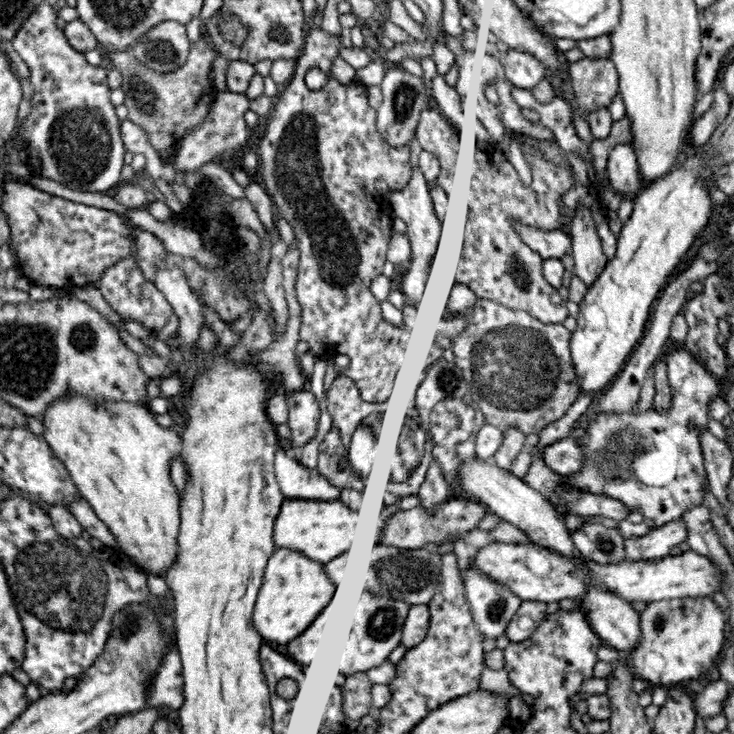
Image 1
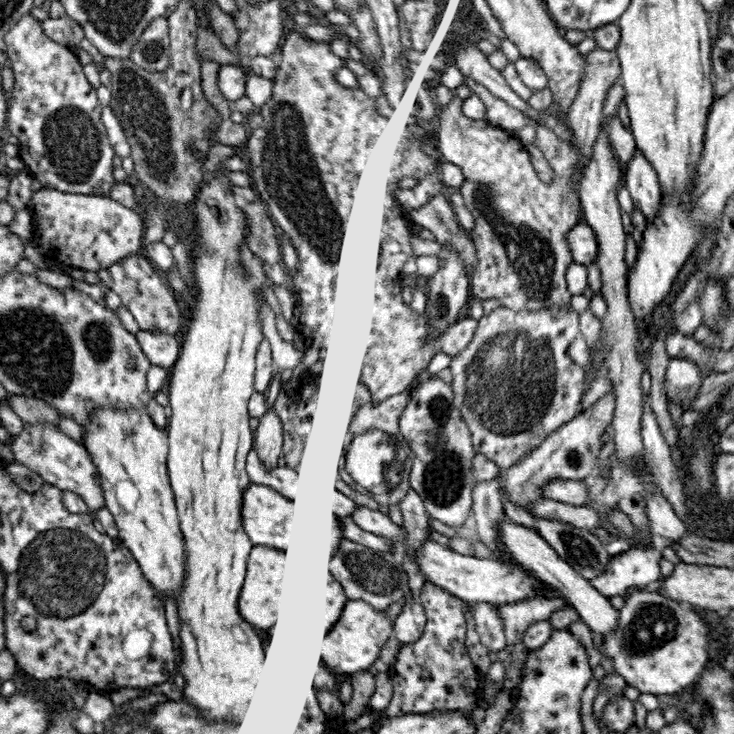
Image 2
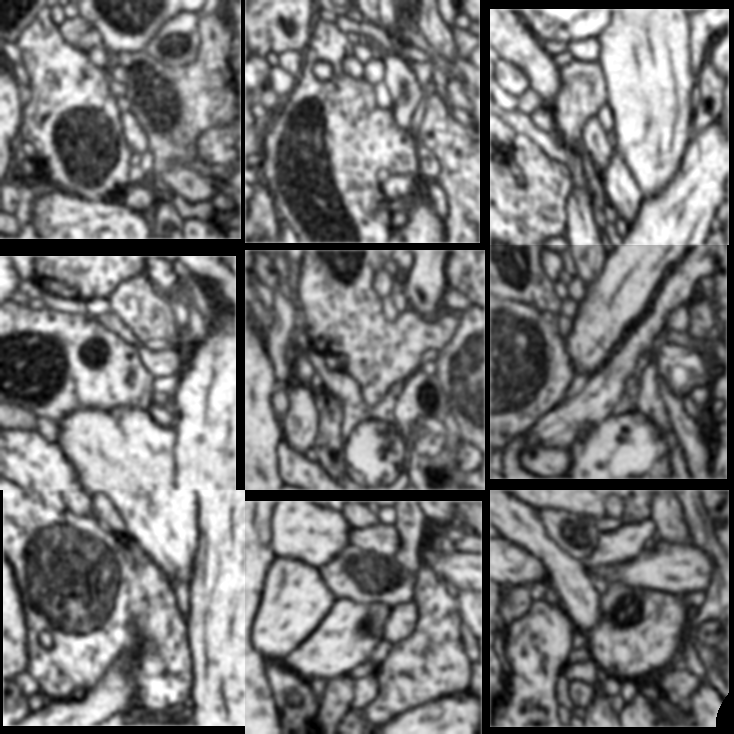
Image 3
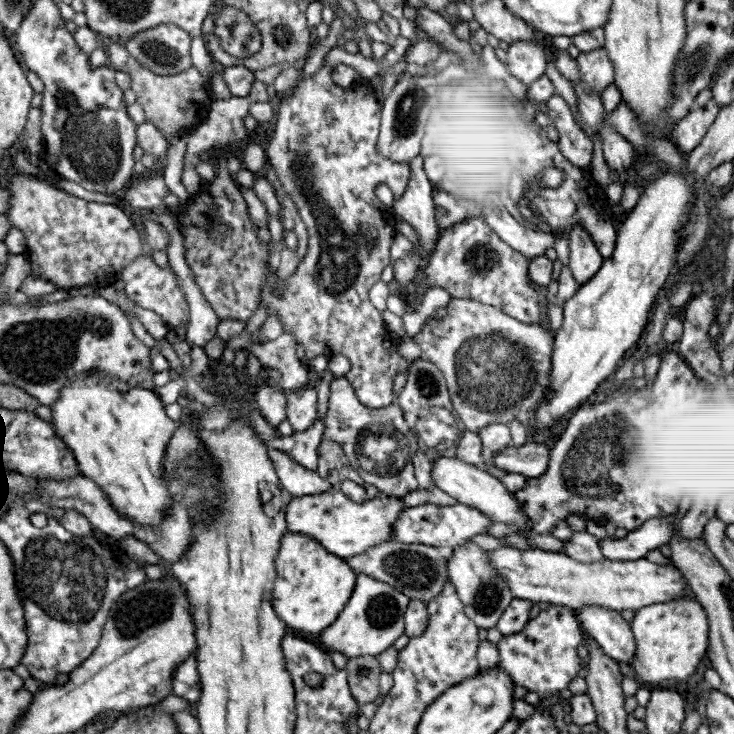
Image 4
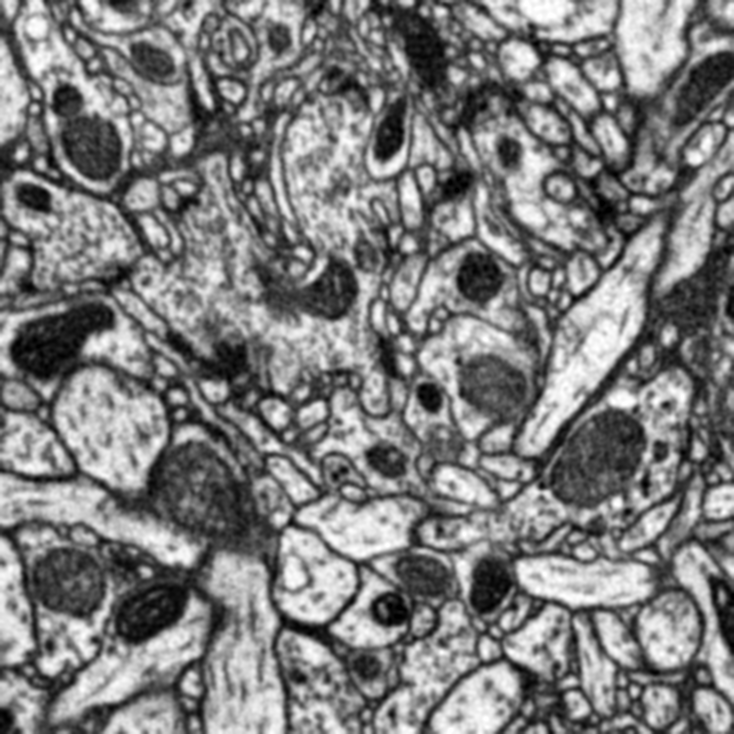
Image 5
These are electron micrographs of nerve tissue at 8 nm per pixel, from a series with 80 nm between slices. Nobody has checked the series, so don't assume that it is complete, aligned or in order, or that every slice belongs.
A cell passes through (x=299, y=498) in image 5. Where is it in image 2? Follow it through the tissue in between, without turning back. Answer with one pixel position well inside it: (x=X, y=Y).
(x=287, y=482)

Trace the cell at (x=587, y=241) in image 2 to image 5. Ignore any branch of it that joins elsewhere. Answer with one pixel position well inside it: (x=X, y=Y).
(x=488, y=231)

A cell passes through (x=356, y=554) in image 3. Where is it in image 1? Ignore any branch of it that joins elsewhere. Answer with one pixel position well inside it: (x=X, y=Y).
(x=414, y=577)

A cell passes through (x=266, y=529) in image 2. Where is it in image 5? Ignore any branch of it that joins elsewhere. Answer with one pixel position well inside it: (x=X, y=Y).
(x=360, y=531)

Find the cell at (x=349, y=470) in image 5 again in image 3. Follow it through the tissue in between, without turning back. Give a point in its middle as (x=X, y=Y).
(x=327, y=445)

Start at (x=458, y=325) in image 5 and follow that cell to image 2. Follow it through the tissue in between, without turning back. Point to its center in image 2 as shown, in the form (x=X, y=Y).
(x=512, y=374)

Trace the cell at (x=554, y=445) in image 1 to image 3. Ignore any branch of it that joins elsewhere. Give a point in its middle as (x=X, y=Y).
(x=540, y=460)

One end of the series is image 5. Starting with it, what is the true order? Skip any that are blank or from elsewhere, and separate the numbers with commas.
5, 4, 1, 3, 2

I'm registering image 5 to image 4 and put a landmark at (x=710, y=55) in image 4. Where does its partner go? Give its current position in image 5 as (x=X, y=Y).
(x=721, y=71)

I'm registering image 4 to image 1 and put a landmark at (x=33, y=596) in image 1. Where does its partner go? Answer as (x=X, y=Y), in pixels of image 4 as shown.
(x=33, y=589)

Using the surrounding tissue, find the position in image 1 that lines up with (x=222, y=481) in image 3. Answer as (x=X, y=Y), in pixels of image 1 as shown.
(x=222, y=487)

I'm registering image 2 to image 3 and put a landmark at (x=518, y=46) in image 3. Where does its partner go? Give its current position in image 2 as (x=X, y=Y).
(x=537, y=39)

